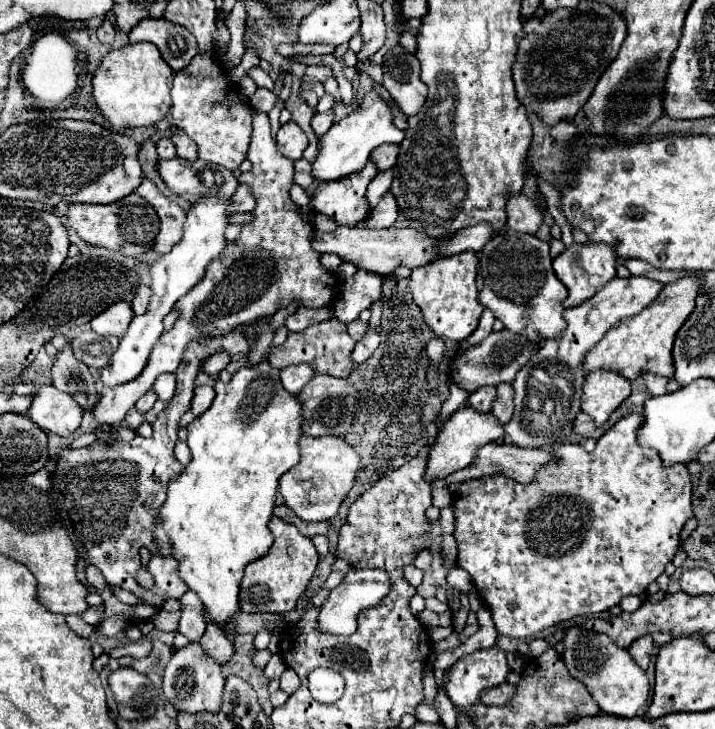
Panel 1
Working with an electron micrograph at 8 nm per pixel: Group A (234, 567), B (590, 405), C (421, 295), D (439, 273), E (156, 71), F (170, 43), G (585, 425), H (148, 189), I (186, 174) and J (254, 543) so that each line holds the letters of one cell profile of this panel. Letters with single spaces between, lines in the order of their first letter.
A J
B
C D
E
F
G
H
I

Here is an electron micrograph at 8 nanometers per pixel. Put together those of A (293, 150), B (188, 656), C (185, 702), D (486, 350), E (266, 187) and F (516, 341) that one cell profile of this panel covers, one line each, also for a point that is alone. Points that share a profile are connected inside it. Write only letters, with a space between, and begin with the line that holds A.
A
B C
D F
E

